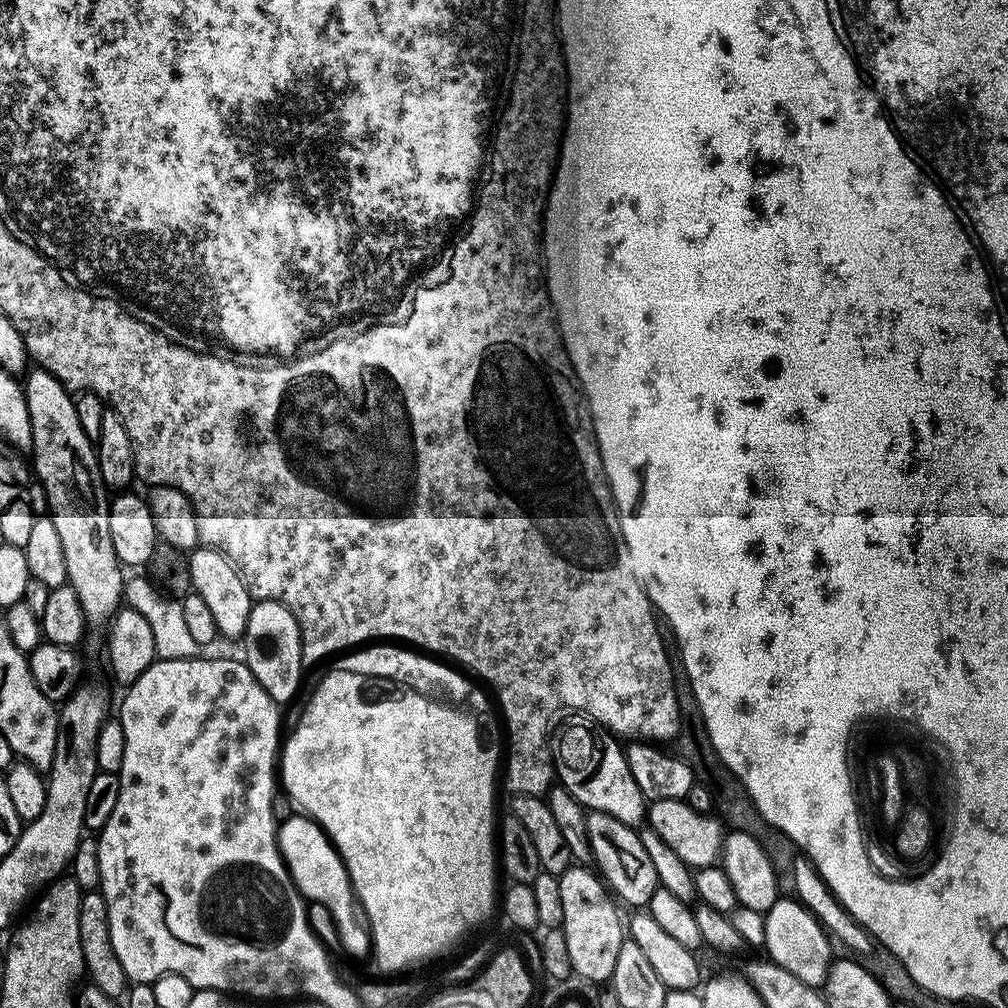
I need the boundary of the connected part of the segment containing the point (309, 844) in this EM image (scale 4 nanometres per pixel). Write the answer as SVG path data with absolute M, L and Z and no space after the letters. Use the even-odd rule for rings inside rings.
M299 815L288 819L285 823L283 821L277 829L277 844L296 883L296 888L307 901L314 900L330 911L340 940L350 953L364 956L368 952L369 955L372 948L371 933L363 923L358 924L354 916L356 900L348 869L323 829L311 817Z

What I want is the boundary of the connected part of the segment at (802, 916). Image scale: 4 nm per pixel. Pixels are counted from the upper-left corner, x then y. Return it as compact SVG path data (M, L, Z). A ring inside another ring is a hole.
M781 898L776 905L766 913L766 949L767 959L772 963L790 970L794 978L806 982L810 987L819 989L828 982L828 972L834 963L832 948L828 945L830 936L819 920L800 903L799 899Z

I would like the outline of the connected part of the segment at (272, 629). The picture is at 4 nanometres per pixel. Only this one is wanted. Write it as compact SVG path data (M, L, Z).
M277 600L255 601L246 622L242 643L243 663L247 664L262 690L266 690L266 694L270 694L278 706L290 703L300 688L300 675L306 671L302 658L302 634L292 611Z

